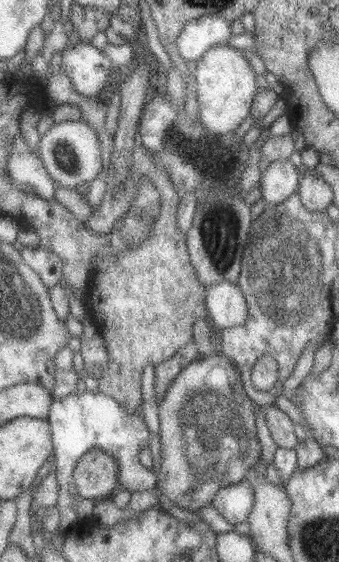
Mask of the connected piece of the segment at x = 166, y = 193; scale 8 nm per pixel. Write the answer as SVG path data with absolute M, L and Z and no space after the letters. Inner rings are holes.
M135 143L131 155L133 155L131 164L125 174L121 191L115 193L115 197L119 197L119 203L123 201L123 207L119 207L119 215L121 215L121 209L130 209L131 198L135 196L137 184L141 178L147 178L157 190L160 205L158 215L152 221L153 225L148 225L148 237L145 237L144 241L138 243L134 249L123 249L114 257L93 255L90 258L89 283L88 291L86 291L88 295L82 301L88 316L93 319L97 327L97 333L103 341L102 347L106 354L105 368L101 376L96 379L97 392L116 399L117 403L120 403L129 414L133 414L133 411L137 411L139 407L140 377L143 367L147 365L154 367L161 361L172 357L185 343L192 341L193 321L197 319L207 321L204 288L199 284L190 265L184 237L176 225L178 197L173 188L173 182L169 180L167 172L161 168L157 154Z

